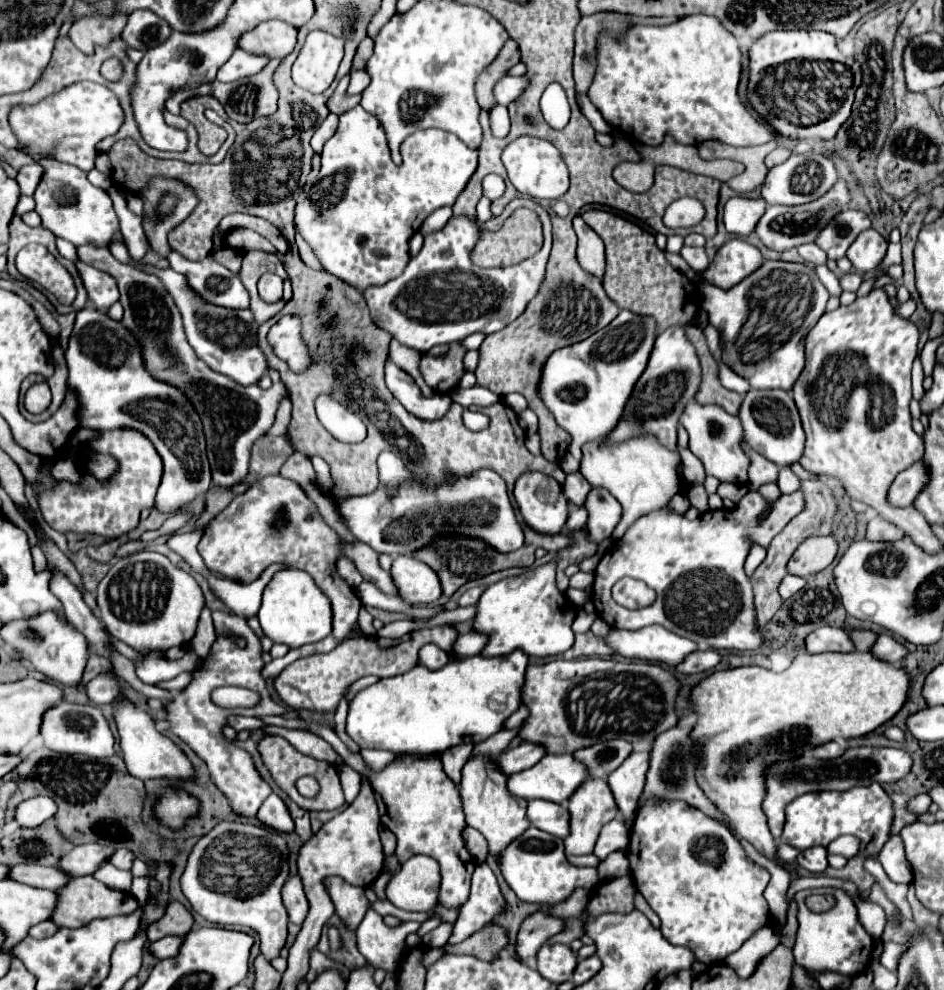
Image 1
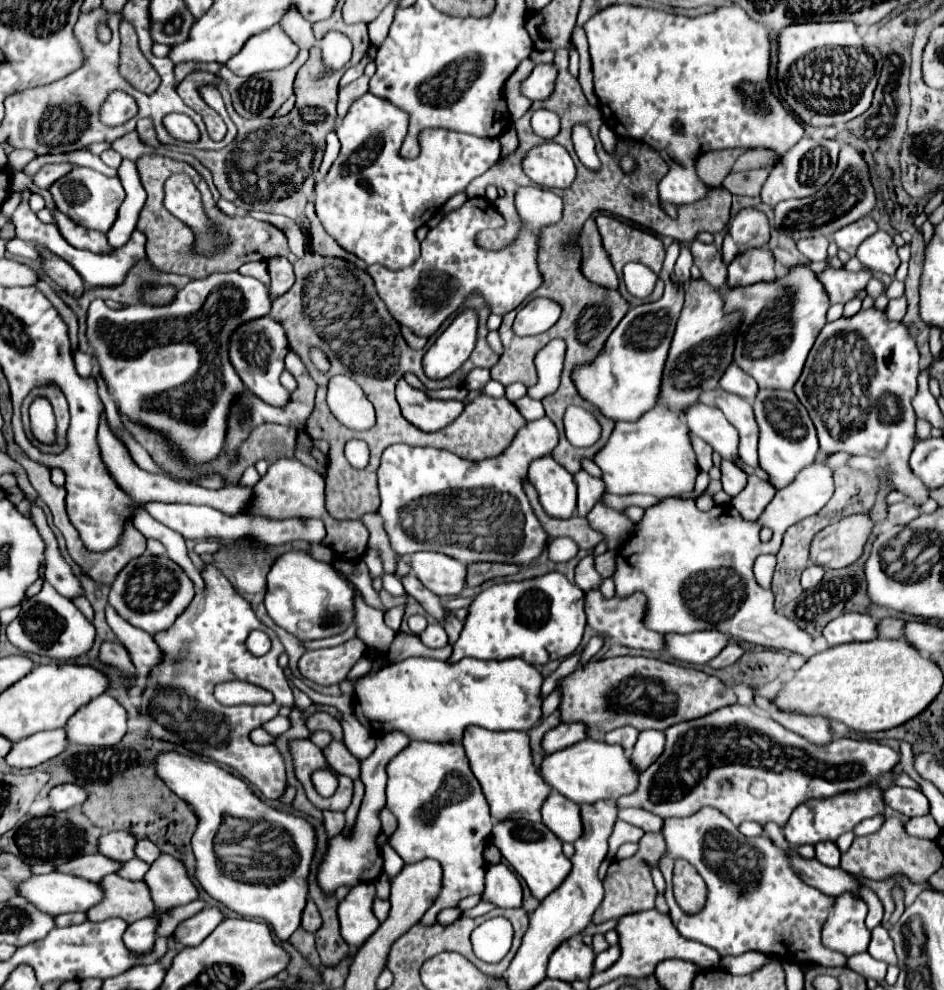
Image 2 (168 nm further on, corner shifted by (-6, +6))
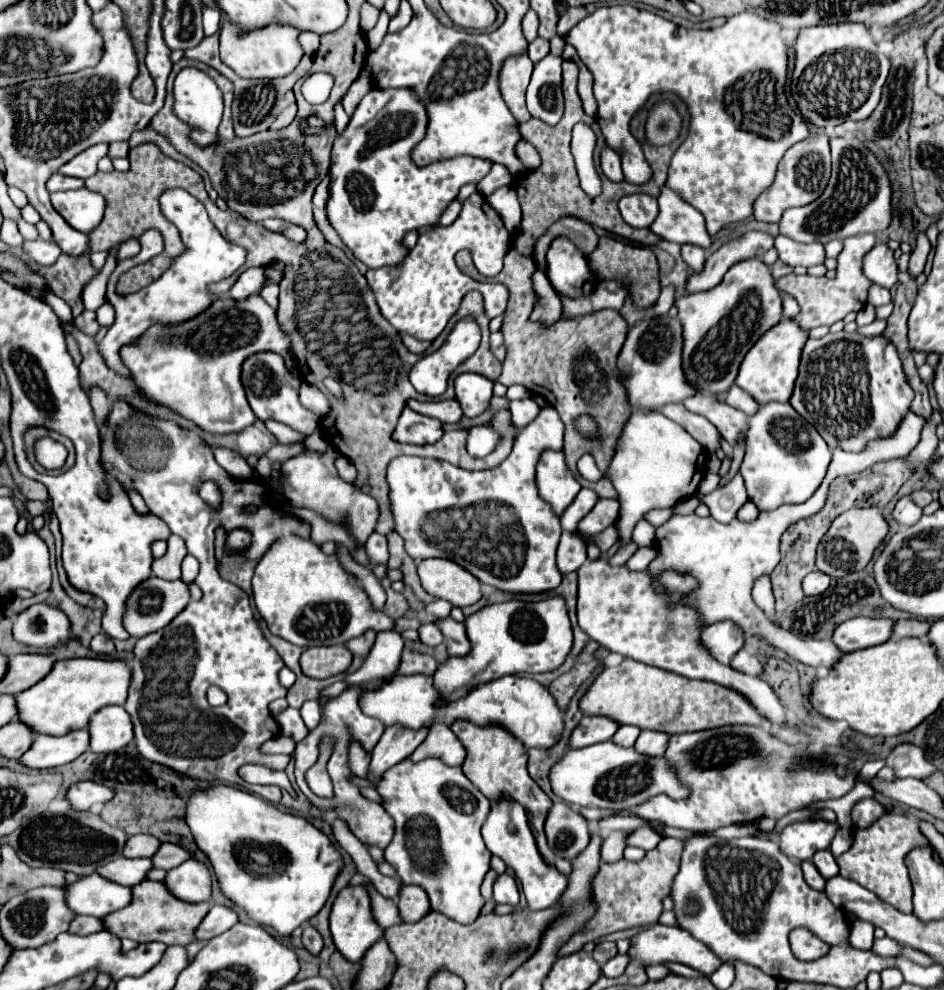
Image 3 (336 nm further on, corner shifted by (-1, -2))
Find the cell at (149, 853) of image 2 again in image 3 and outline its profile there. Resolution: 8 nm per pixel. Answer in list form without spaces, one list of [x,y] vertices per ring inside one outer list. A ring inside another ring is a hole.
[[[162,844],[156,850],[156,854],[152,856],[152,866],[170,870],[170,868],[182,864],[186,858],[190,858],[190,854],[186,850],[182,850],[180,846],[176,846],[176,844]]]

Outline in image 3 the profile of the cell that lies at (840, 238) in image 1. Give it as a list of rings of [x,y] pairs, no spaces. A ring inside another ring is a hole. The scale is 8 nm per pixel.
[[[860,234],[860,236],[850,236],[844,240],[844,248],[838,254],[838,270],[836,270],[836,278],[829,279],[826,277],[814,277],[811,275],[784,276],[780,280],[776,280],[776,286],[788,294],[792,294],[796,298],[796,302],[800,304],[800,316],[798,320],[802,322],[802,328],[816,328],[816,326],[832,326],[834,322],[842,320],[848,312],[858,312],[864,308],[866,304],[866,296],[868,296],[868,288],[870,288],[870,280],[862,274],[862,256],[866,252],[872,250],[872,246],[876,244],[876,236],[874,234]]]

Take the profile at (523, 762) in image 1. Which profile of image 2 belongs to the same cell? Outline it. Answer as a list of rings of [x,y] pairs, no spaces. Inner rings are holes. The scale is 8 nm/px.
[[[575,722],[561,724],[561,726],[557,726],[557,728],[553,728],[545,734],[543,748],[545,748],[547,754],[553,754],[553,752],[563,750],[563,748],[575,744],[575,742],[585,740],[585,738],[589,738],[585,724],[575,724]]]

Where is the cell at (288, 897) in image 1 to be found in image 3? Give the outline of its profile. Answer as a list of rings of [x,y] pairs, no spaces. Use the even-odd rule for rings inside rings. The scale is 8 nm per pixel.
[[[308,922],[302,926],[302,944],[304,944],[304,948],[310,954],[318,954],[322,950],[322,936],[320,936],[320,932],[314,926],[310,926]]]

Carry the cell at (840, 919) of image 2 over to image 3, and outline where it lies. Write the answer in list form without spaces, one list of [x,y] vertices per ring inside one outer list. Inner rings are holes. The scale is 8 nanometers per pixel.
[[[804,928],[794,930],[790,934],[790,940],[792,940],[794,954],[798,954],[798,958],[802,958],[802,960],[820,958],[820,956],[828,954],[828,950],[830,950],[830,944],[826,944],[822,940],[816,940],[816,936],[812,936],[810,932],[806,932]]]

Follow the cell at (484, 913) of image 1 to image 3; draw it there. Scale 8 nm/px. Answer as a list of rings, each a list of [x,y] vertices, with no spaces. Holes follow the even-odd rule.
[[[500,874],[494,882],[494,902],[518,906],[518,886],[510,874]]]

